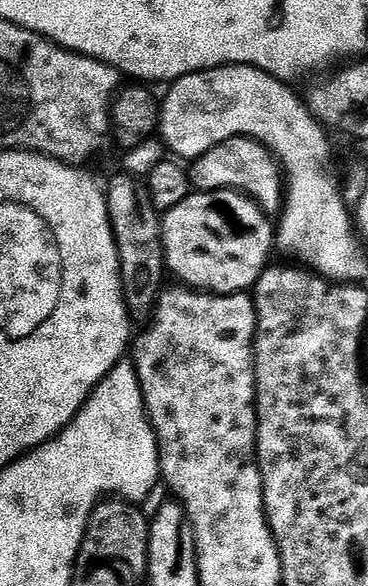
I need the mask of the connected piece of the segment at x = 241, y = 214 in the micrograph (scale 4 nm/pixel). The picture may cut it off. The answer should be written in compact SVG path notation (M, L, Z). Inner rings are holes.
M212 190L192 192L177 208L162 215L163 251L165 266L176 274L178 281L192 290L208 294L242 294L250 291L267 269L271 258L271 246L276 245L277 230L270 222L268 211L262 210L254 200L238 190Z

